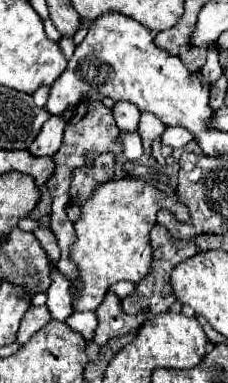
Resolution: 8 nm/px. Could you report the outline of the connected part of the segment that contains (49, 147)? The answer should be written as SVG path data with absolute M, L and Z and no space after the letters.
M67 109L65 113L61 113L61 115L51 115L47 121L45 121L45 125L43 125L43 129L41 129L41 133L37 135L37 139L31 143L31 147L29 147L29 151L33 153L33 155L55 155L57 153L57 149L61 147L61 139L63 139L63 131L65 131L65 127L67 127L67 123L71 121L71 115L75 115L75 111L71 109Z

